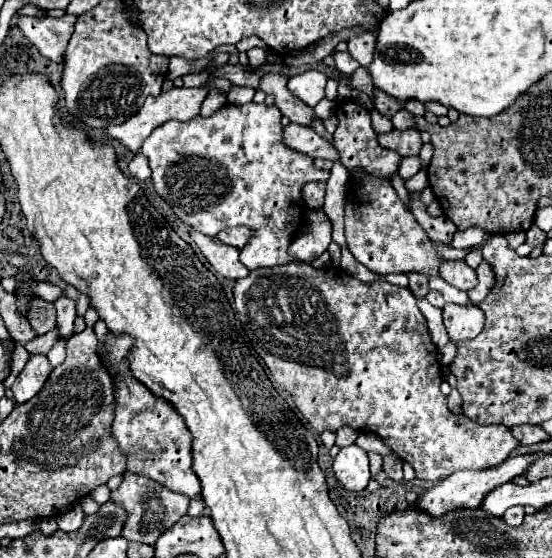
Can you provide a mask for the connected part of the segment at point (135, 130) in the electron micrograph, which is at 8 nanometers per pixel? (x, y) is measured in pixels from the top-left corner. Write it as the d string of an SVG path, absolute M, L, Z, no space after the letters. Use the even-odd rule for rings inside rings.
M171 88L169 92L163 92L161 96L157 98L147 98L143 108L139 108L139 112L135 116L131 116L131 120L119 124L119 126L111 126L111 128L105 128L103 134L109 138L109 140L117 140L121 142L127 150L131 150L133 154L137 154L141 150L141 144L143 140L161 124L169 122L169 120L179 120L179 122L187 122L191 120L195 114L199 114L199 108L201 108L201 102L203 98L207 96L207 90L203 88Z

